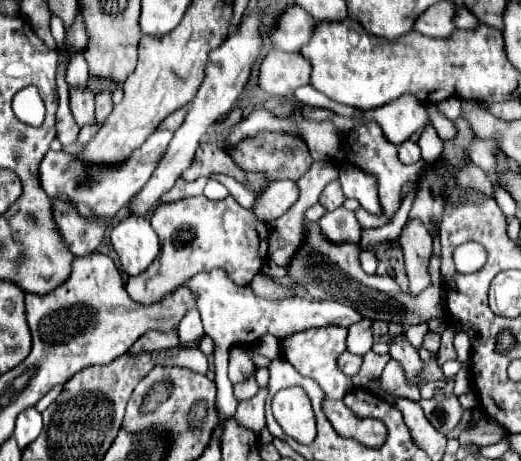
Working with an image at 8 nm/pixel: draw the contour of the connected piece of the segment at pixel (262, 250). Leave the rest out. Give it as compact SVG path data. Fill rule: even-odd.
M204 195L174 203L160 203L152 213L152 229L160 237L160 255L138 277L130 279L128 295L138 303L158 303L174 293L184 281L214 267L228 273L238 285L248 285L268 261L268 225L256 219L252 209L244 209L232 197L210 201Z

